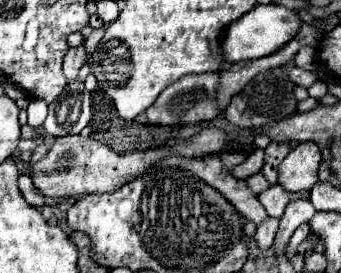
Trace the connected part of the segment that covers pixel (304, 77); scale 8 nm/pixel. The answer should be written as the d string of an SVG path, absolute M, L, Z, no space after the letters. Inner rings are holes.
M295 66L295 68L291 68L289 78L291 78L295 84L299 84L299 86L309 88L313 82L317 82L317 72L307 72L307 70Z

